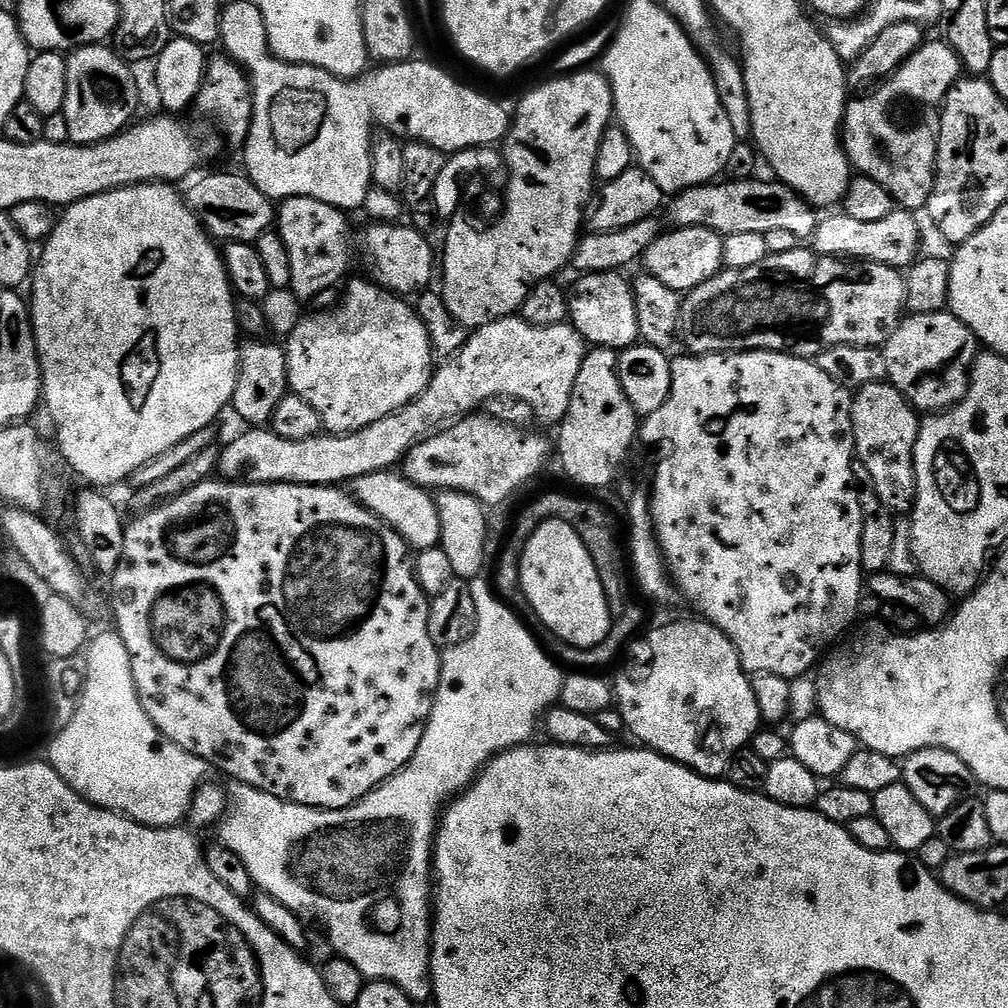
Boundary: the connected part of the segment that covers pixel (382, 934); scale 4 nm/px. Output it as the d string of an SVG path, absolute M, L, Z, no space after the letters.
M477 578L471 581L470 587L474 594L474 606L476 607L476 629L466 642L462 642L453 648L443 649L440 657L440 685L436 691L436 701L432 704L432 713L428 715L428 723L424 725L422 742L418 742L418 750L414 758L410 758L408 765L401 772L394 773L386 783L375 788L370 794L366 794L363 800L351 804L348 808L307 808L301 804L291 804L285 800L274 798L274 794L266 794L257 788L251 788L245 784L229 783L226 788L226 796L230 803L226 808L226 815L219 821L219 843L225 844L242 862L246 862L246 870L250 870L250 878L253 885L259 891L270 894L282 902L290 910L294 910L297 916L307 918L309 921L317 920L328 931L328 940L332 943L332 952L344 960L354 962L358 970L368 980L385 980L394 986L398 986L413 1002L420 1000L431 1001L432 995L432 917L434 908L430 901L434 896L434 873L432 871L432 846L436 838L438 821L446 807L453 798L460 795L464 789L472 785L473 780L480 775L480 769L500 756L509 752L511 748L518 748L533 739L538 732L538 725L549 708L559 701L560 691L564 685L565 673L561 665L553 660L543 647L530 633L524 629L524 624L519 620L517 613L509 608L499 595L494 591L493 585Z

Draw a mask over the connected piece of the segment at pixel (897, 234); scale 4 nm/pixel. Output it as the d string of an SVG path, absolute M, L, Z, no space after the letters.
M894 210L879 222L861 222L837 214L828 216L816 225L810 244L820 256L851 258L856 262L884 264L887 268L907 270L916 263L920 252L920 224L908 210Z

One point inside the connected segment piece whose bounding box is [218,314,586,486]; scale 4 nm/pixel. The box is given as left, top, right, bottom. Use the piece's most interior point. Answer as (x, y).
(510, 357)

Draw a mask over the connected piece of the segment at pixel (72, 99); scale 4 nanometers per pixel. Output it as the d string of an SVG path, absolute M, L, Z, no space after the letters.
M91 44L67 57L66 102L62 116L68 119L67 139L73 144L100 144L120 135L133 123L132 115L140 104L140 88L132 73L133 65L115 47L108 47L112 46Z

